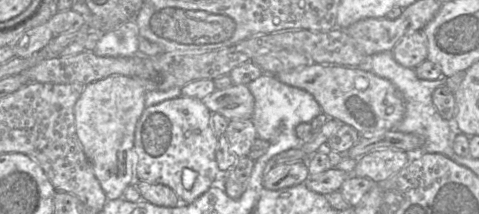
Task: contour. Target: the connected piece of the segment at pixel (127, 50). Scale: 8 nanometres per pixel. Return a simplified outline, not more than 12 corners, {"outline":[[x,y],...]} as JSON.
{"outline":[[134,19],[103,33],[94,54],[138,54]]}

